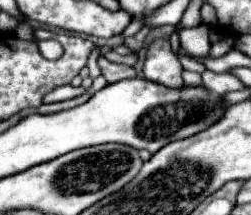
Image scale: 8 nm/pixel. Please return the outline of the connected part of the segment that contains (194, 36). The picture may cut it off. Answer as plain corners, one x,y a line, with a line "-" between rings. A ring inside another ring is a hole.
199,25
199,27
187,29
187,45
191,45
189,55
205,57
209,53
209,47
211,47
209,27
207,25

